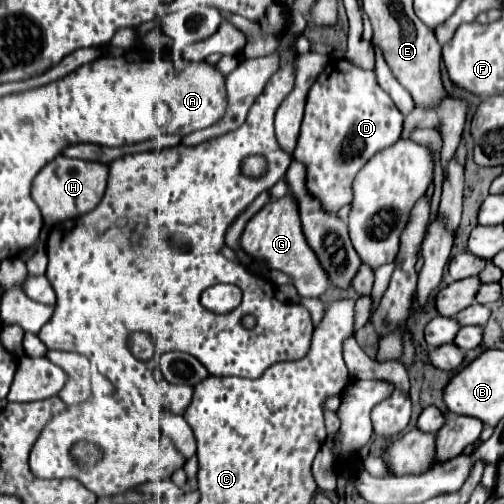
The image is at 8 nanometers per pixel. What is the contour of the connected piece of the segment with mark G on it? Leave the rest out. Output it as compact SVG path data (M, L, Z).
M290 193L276 201L268 201L246 223L246 229L240 237L240 245L250 257L260 257L268 263L270 269L286 273L292 279L292 285L296 287L300 297L320 297L330 285L324 267L320 265L320 261L316 261L316 255L304 241L304 233L300 229L300 215L296 209L296 197L292 197Z

